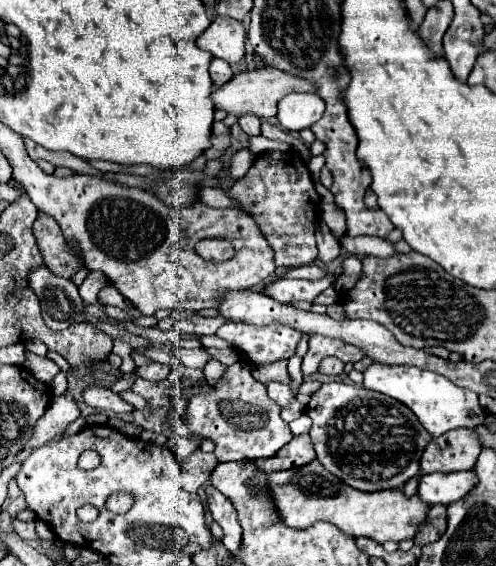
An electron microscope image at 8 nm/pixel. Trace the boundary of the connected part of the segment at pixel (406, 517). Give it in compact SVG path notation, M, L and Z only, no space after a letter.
M318 460L302 468L272 472L268 474L268 478L276 510L282 522L292 528L310 528L314 522L324 520L338 526L352 538L368 536L380 544L386 540L400 542L418 534L418 526L426 522L426 514L430 510L430 506L426 506L416 494L408 498L402 490L354 490L352 486L346 486L342 480L330 474Z

